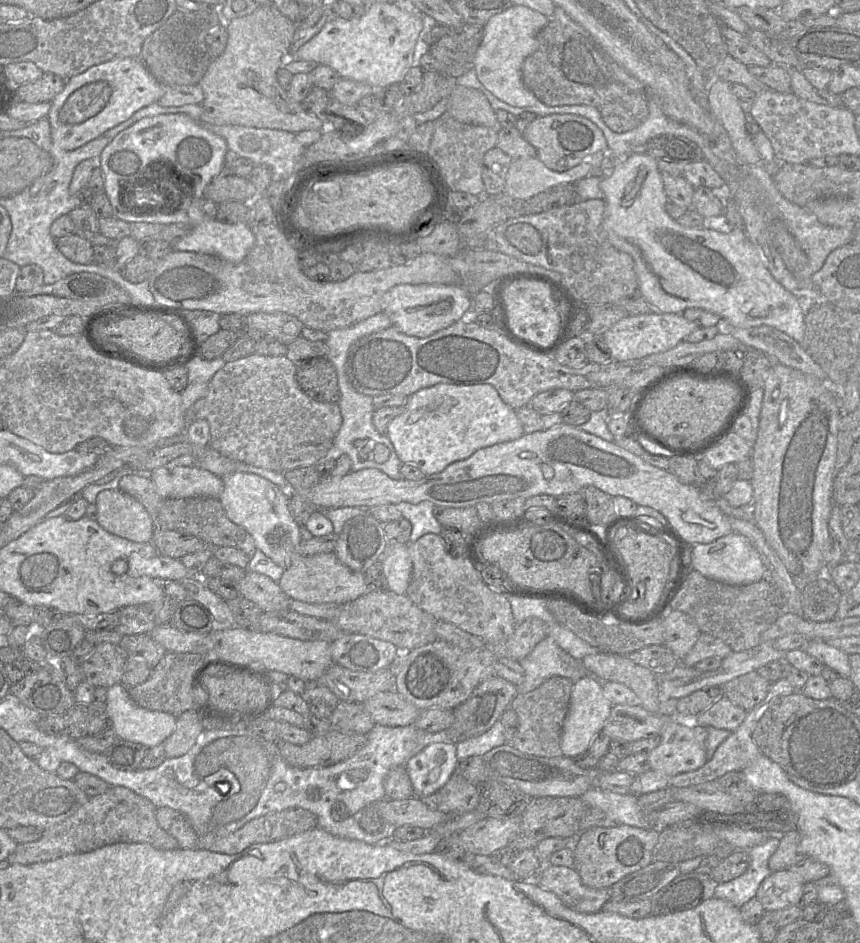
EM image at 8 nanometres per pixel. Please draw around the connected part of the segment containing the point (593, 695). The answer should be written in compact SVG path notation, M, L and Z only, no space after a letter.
M586 675L574 683L561 735L563 756L573 759L588 750L595 735L603 730L612 706L603 693L602 682L596 677Z

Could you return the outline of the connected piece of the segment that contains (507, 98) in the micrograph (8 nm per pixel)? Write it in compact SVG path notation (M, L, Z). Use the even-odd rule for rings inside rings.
M513 5L492 16L484 25L483 39L474 58L474 70L480 83L496 98L514 107L533 106L538 101L523 84L521 68L524 60L537 50L537 34L549 20L528 7Z

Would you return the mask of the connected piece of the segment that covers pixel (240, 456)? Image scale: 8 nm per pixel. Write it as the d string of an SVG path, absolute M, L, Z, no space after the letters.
M253 353L249 356L240 358L232 362L226 362L225 365L217 371L208 383L207 393L203 398L197 400L191 405L184 414L186 426L199 419L205 419L209 424L209 448L218 451L222 456L232 460L250 464L270 471L281 470L281 459L283 455L302 444L331 444L342 425L342 415L338 403L317 402L308 397L298 386L295 373L296 366L285 356L263 356Z

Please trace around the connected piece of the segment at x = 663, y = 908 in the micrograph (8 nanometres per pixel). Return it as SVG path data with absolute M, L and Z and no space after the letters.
M680 874L651 897L651 916L665 916L693 909L714 897L718 883L710 874Z

